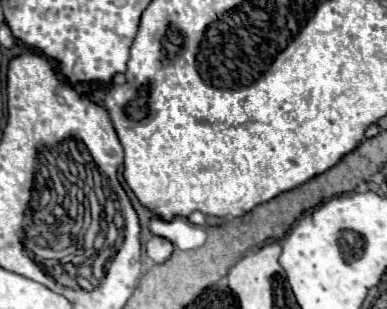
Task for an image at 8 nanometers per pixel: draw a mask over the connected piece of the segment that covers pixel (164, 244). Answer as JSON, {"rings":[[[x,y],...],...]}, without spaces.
{"rings":[[[154,235],[148,243],[146,243],[146,255],[154,261],[154,263],[164,263],[170,255],[172,255],[174,247],[166,237],[158,237]]]}

